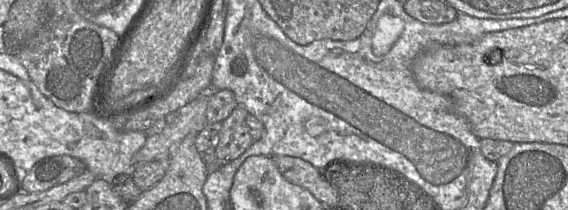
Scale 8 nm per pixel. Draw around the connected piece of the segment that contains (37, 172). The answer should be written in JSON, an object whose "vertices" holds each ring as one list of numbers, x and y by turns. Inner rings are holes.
{"vertices":[[57,155,38,161,22,180,22,191,42,192,79,176,87,170,85,163,70,155]]}

